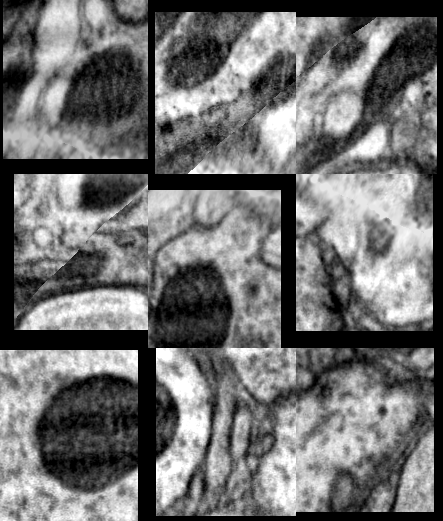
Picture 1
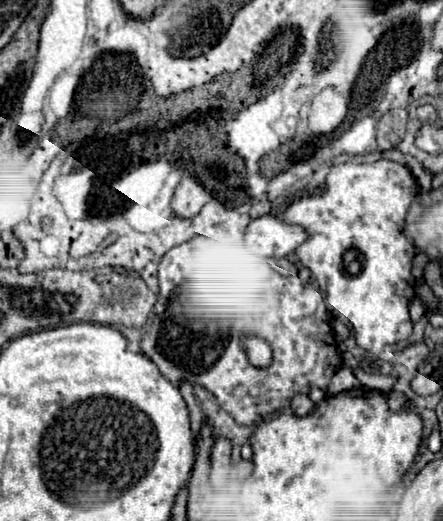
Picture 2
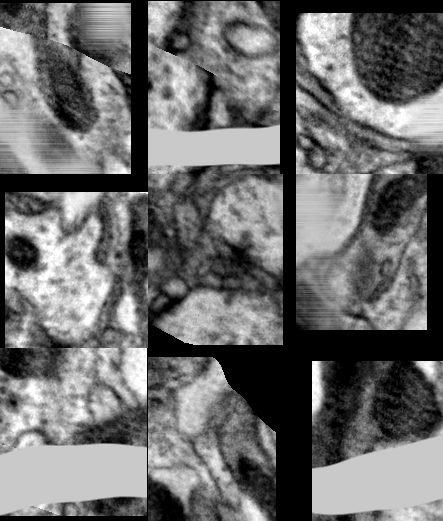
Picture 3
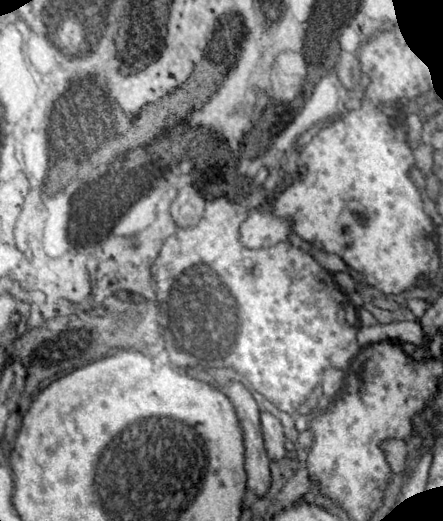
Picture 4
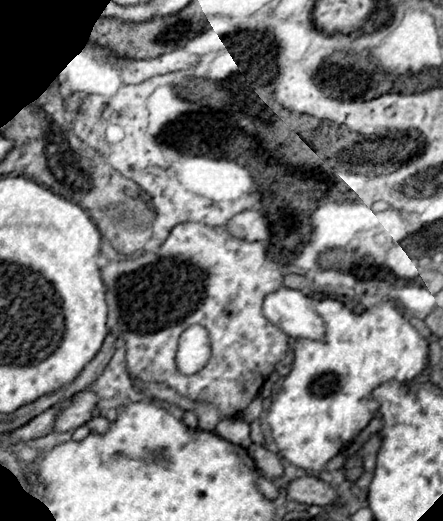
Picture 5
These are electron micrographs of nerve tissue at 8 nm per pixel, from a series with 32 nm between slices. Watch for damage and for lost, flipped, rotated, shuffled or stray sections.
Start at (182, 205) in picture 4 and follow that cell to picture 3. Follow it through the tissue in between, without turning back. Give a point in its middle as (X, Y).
(103, 404)

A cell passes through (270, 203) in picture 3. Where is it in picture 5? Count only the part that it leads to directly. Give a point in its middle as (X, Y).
(319, 408)

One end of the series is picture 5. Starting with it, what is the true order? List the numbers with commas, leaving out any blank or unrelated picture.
5, 3, 2, 1, 4

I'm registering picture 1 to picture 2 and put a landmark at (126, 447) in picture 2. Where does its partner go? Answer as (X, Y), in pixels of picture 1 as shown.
(126, 428)

